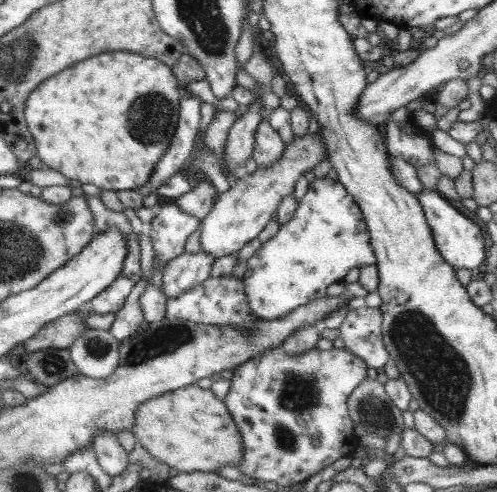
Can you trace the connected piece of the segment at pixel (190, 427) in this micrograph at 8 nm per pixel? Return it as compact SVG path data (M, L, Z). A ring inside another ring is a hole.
M197 384L169 391L138 405L135 412L135 425L131 431L135 441L141 443L153 458L178 472L217 473L223 465L235 465L237 468L237 465L241 464L242 437L227 406L223 400L217 399L210 389L203 389Z

